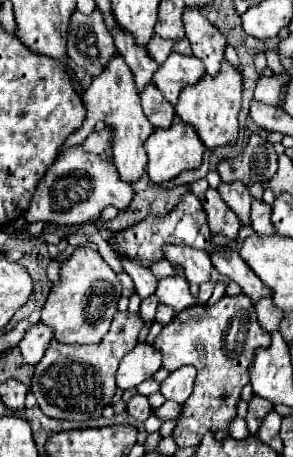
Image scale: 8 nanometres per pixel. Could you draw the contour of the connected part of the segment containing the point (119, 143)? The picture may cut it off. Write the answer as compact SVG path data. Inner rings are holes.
M116 58L116 62L112 62L112 66L108 66L108 70L104 70L104 74L100 74L100 78L92 80L90 88L82 94L82 102L88 110L86 120L72 134L72 138L66 138L60 154L72 146L80 146L88 138L88 134L94 130L92 126L98 120L102 120L112 130L112 162L118 168L120 180L130 182L130 184L138 182L146 174L144 142L154 132L154 126L148 122L148 118L144 118L144 112L140 106L140 94L136 92L136 86L132 82L132 72L128 70L128 66L124 64L122 58Z

